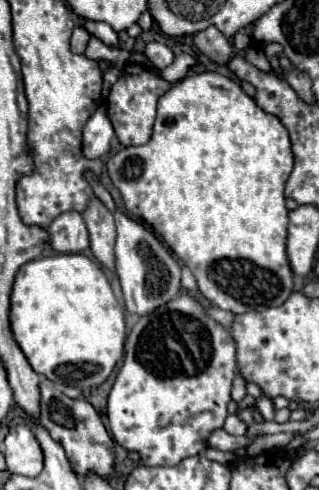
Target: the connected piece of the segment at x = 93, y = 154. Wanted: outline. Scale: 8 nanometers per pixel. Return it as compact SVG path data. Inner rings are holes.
M98 105L98 109L90 115L84 125L84 155L88 159L98 159L110 149L110 141L114 137L114 127L108 119L106 105Z

